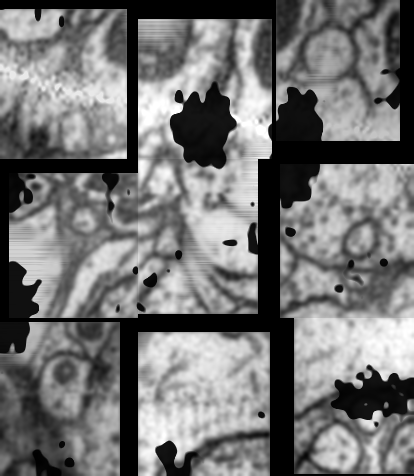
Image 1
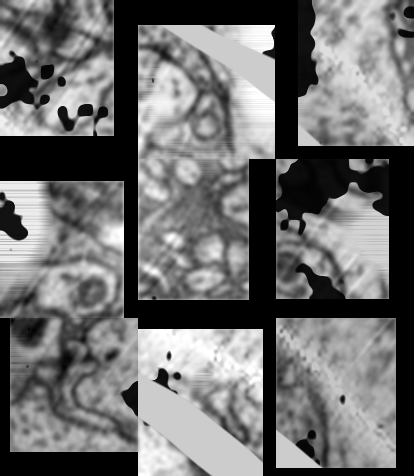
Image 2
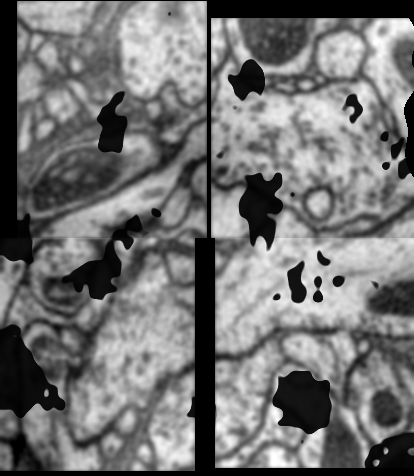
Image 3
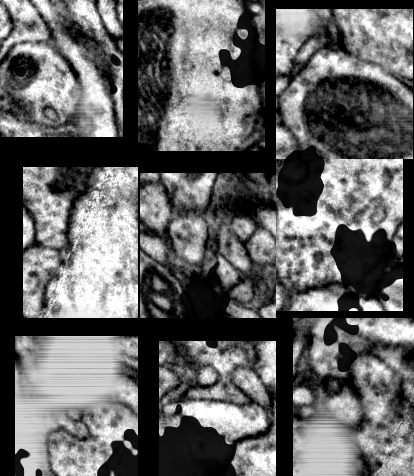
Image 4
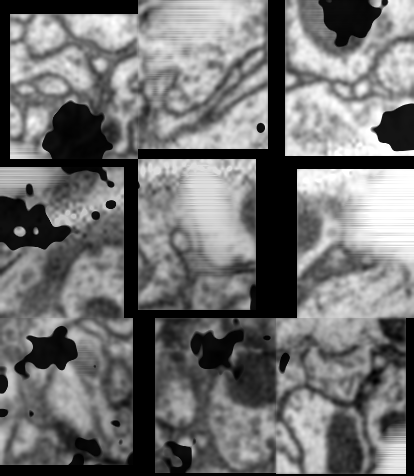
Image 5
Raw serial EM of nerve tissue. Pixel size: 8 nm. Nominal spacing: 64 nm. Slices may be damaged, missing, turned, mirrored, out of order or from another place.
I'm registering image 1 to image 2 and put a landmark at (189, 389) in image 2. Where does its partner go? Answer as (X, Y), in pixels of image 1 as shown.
(351, 308)

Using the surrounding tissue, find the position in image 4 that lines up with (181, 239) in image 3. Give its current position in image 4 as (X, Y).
(194, 394)

